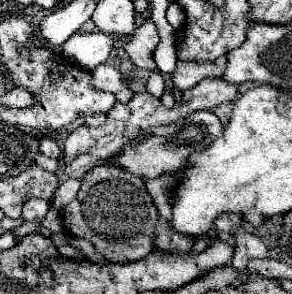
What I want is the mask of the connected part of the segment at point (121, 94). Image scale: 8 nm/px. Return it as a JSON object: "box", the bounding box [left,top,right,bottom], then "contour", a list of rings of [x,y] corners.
{"box":[91,65,135,103],"contour":[[[99,65],[91,71],[91,75],[93,75],[93,87],[115,93],[119,103],[129,103],[133,99],[135,93],[129,89],[127,77],[121,71],[117,71],[113,65]]]}

